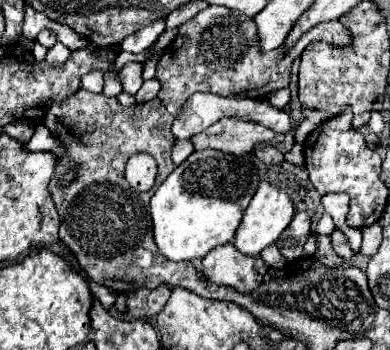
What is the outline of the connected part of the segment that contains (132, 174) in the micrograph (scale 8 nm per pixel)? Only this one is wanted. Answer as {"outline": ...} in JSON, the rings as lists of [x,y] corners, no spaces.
{"outline":[[[133,154],[127,162],[127,168],[125,168],[125,178],[127,182],[135,188],[135,190],[149,190],[155,182],[155,174],[157,174],[157,168],[155,168],[155,162],[149,154]]]}

